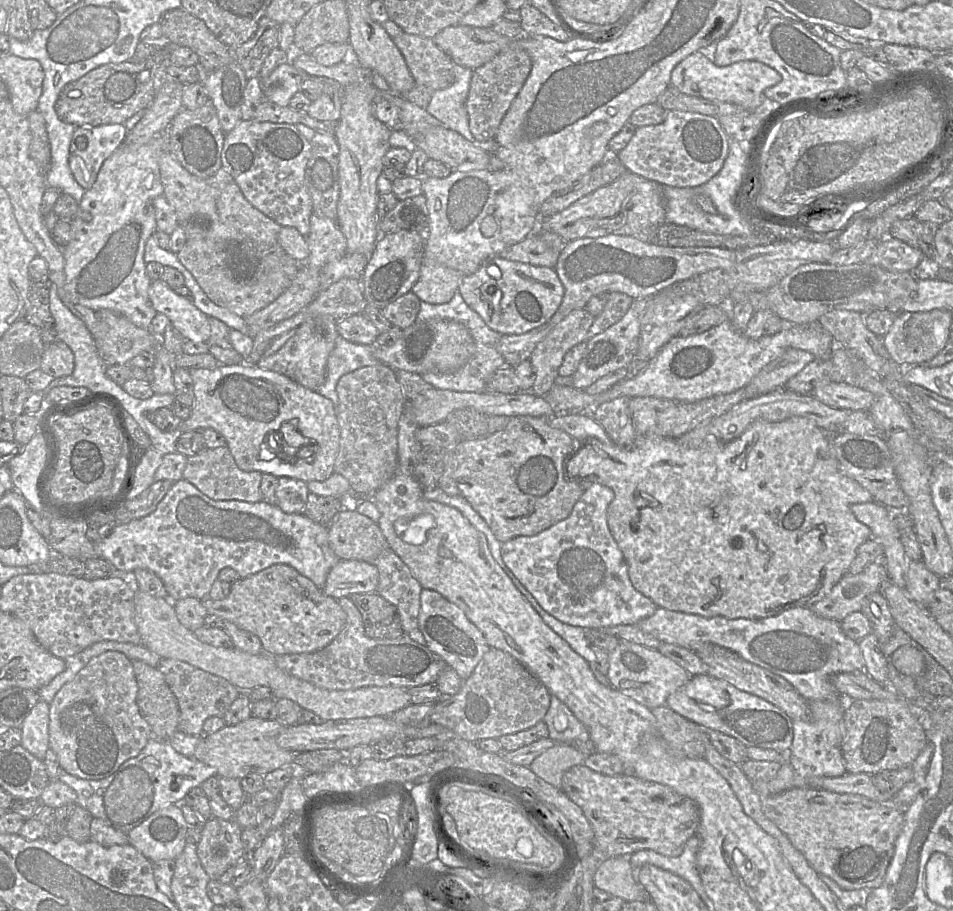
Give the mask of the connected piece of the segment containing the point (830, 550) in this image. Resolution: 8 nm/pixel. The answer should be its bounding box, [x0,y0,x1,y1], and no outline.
[564,416,873,619]

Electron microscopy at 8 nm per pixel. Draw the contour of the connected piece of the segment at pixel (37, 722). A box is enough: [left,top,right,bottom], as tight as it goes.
[20,699,50,761]

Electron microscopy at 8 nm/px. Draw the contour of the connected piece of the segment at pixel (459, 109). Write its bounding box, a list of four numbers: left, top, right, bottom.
[426,64,496,153]

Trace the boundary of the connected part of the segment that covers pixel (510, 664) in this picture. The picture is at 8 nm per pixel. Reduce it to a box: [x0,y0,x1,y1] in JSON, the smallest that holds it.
[429,647,550,742]

